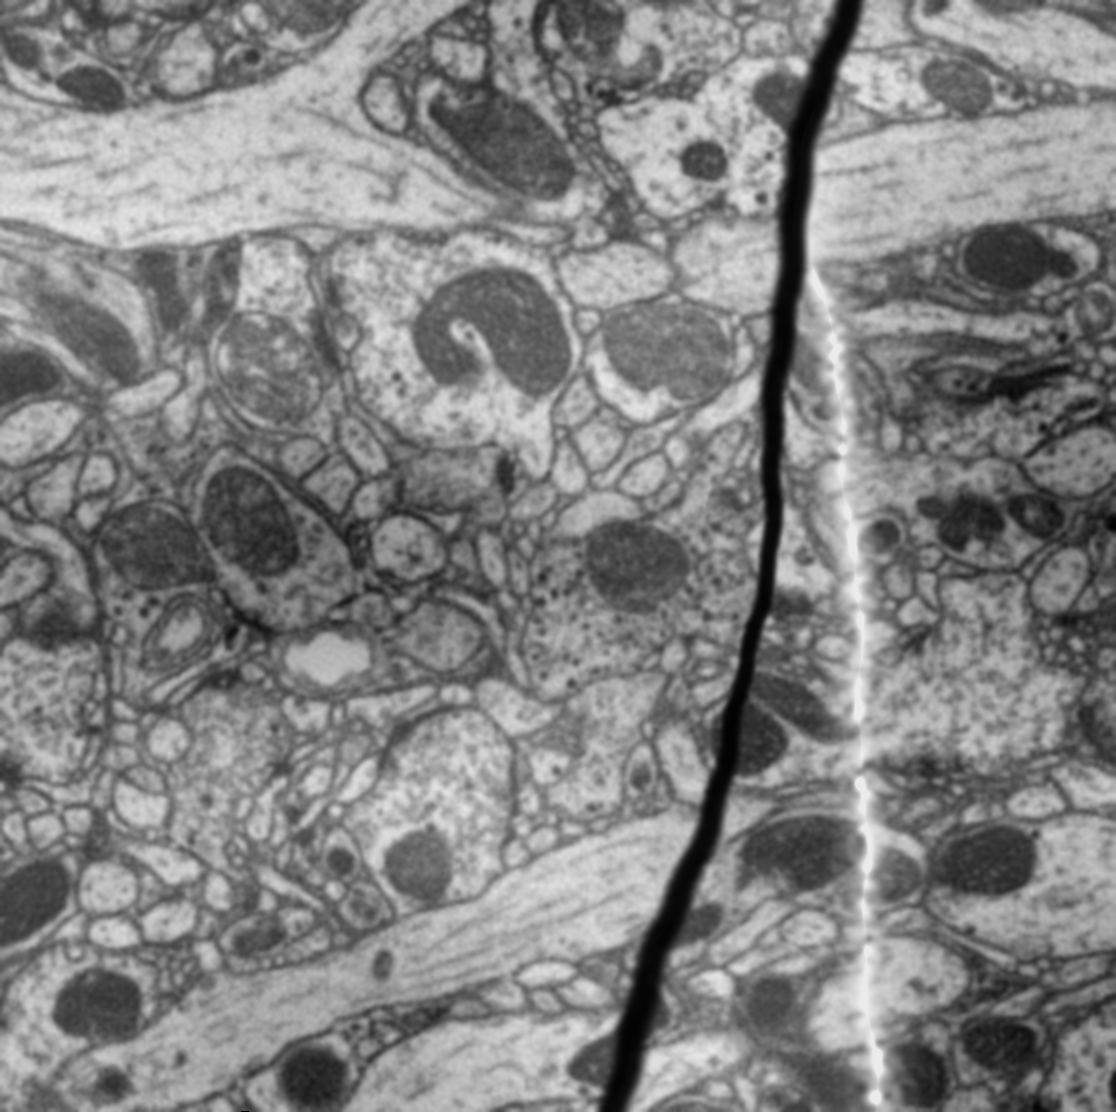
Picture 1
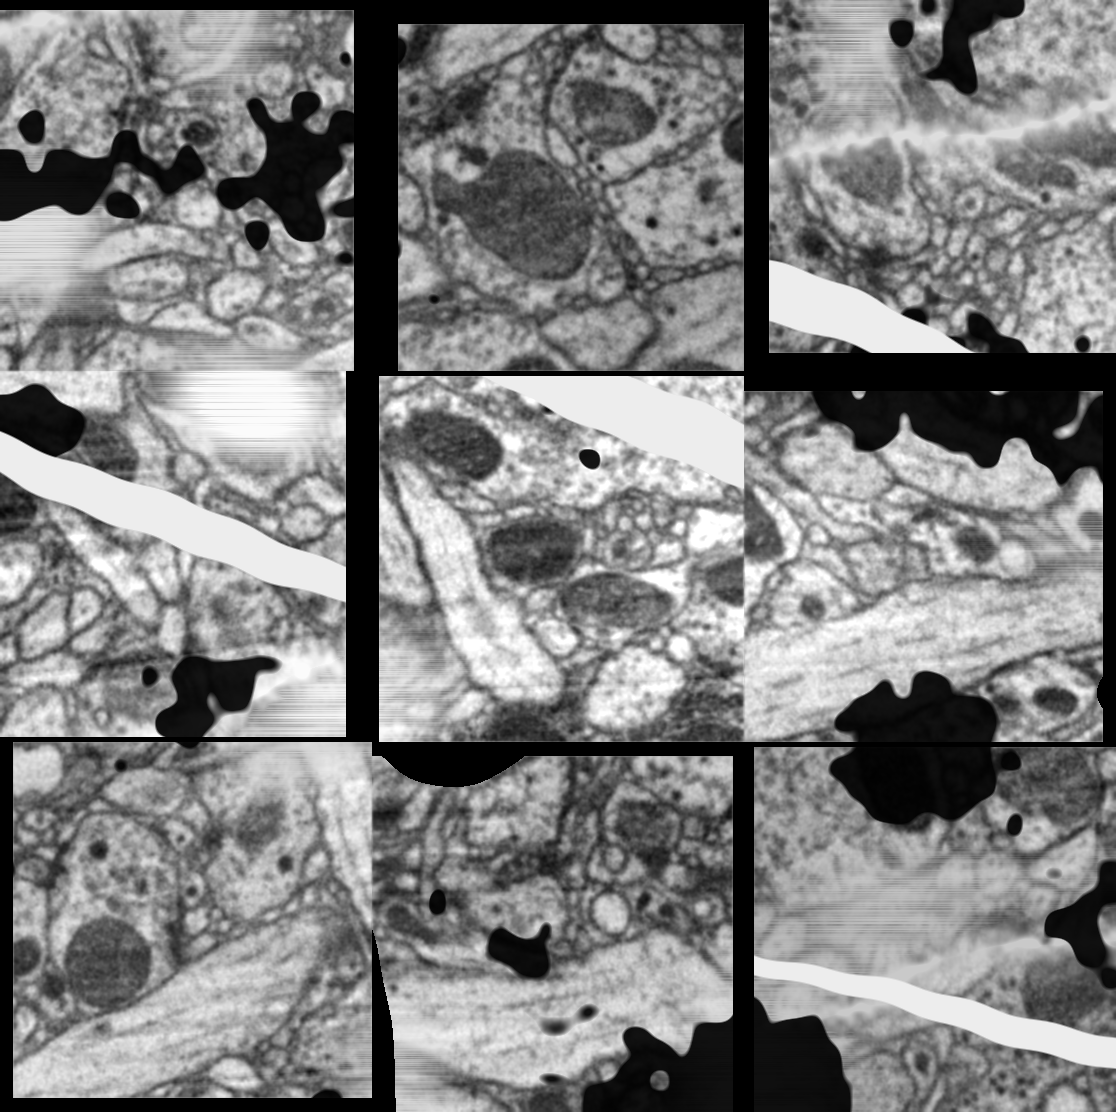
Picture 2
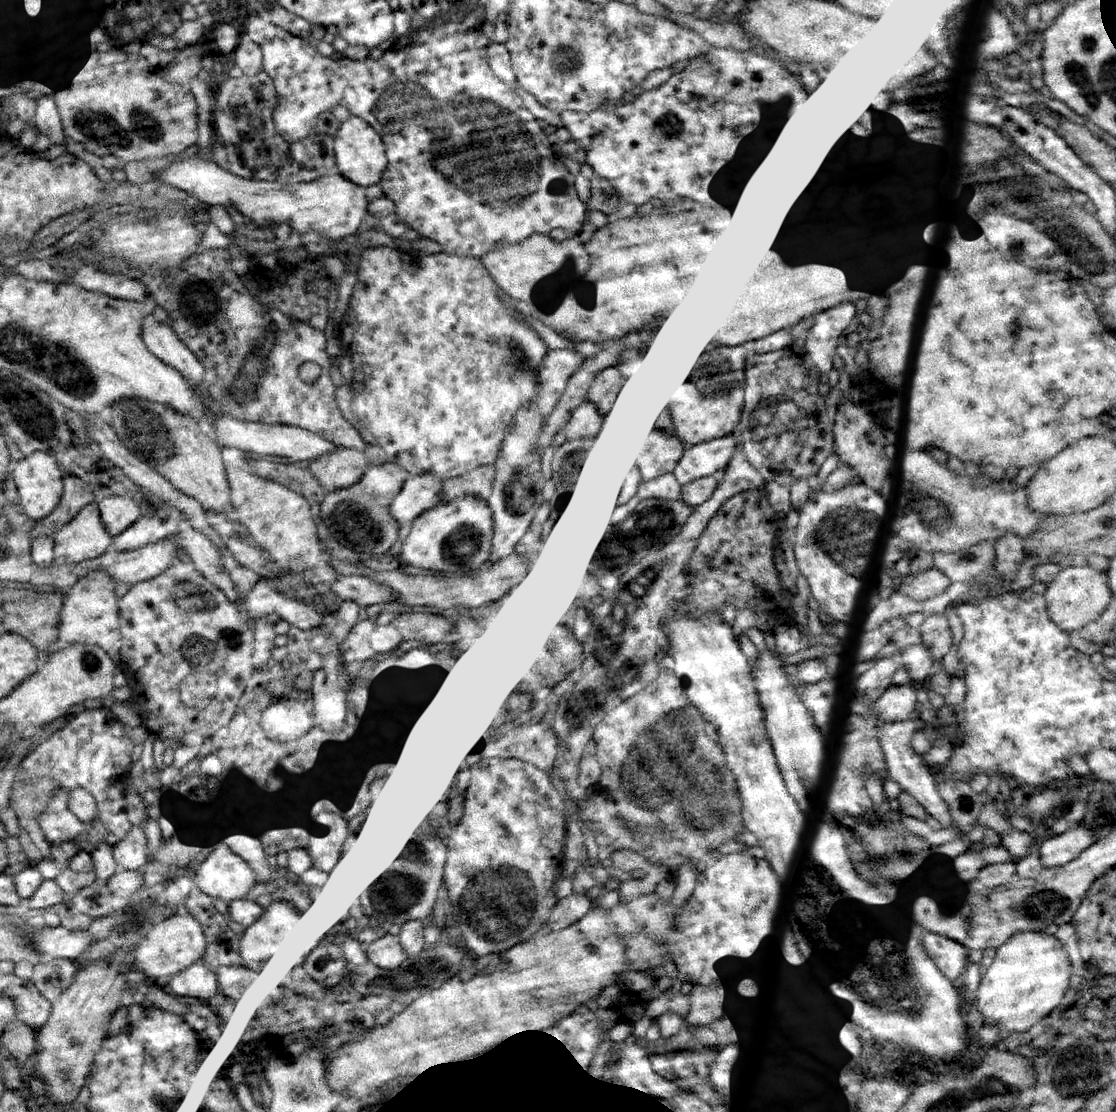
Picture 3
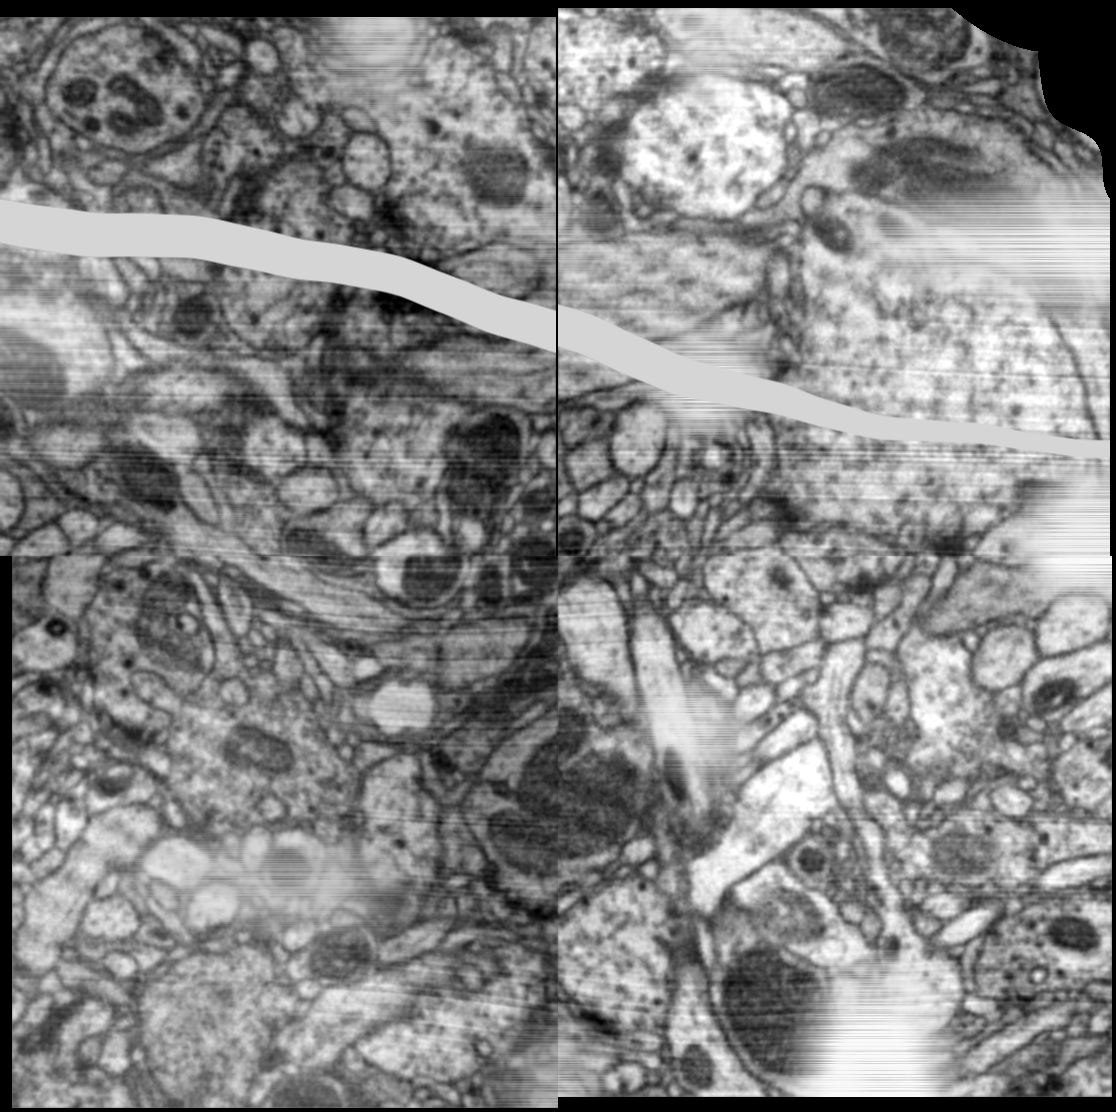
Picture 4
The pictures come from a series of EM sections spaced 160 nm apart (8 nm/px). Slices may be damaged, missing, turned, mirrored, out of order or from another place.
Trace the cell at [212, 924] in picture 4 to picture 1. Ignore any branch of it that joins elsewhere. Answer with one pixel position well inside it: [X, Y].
[166, 923]

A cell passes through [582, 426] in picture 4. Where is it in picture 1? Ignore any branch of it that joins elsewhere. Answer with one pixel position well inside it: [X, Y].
[580, 404]

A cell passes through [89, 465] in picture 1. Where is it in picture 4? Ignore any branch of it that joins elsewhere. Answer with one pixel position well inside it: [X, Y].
[81, 525]

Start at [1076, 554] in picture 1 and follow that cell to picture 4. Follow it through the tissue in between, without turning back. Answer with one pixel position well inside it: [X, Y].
[1003, 657]

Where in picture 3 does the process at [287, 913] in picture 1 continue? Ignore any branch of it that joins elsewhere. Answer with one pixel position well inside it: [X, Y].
[386, 953]

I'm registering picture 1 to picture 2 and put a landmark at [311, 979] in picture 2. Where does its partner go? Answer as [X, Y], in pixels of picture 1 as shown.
[640, 902]

